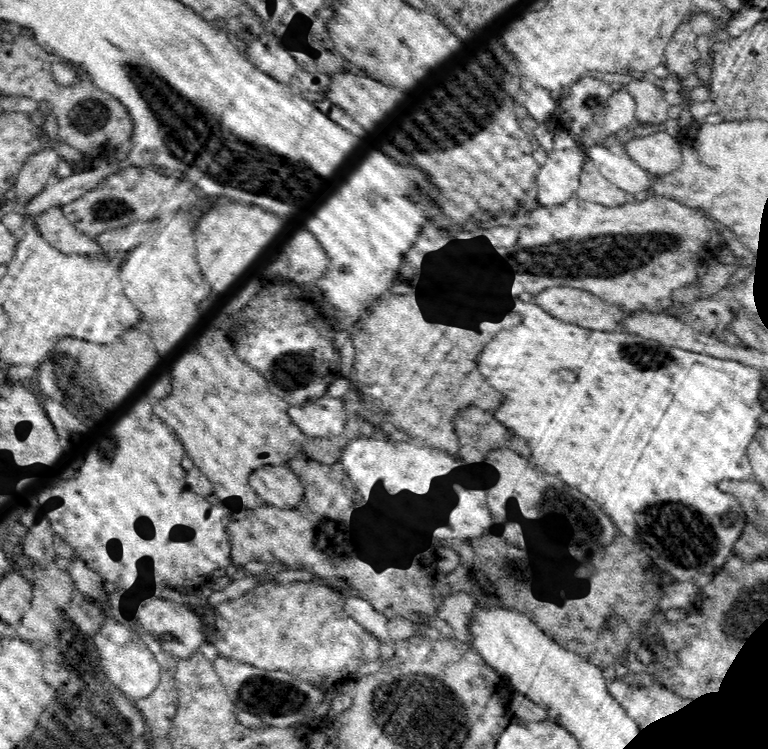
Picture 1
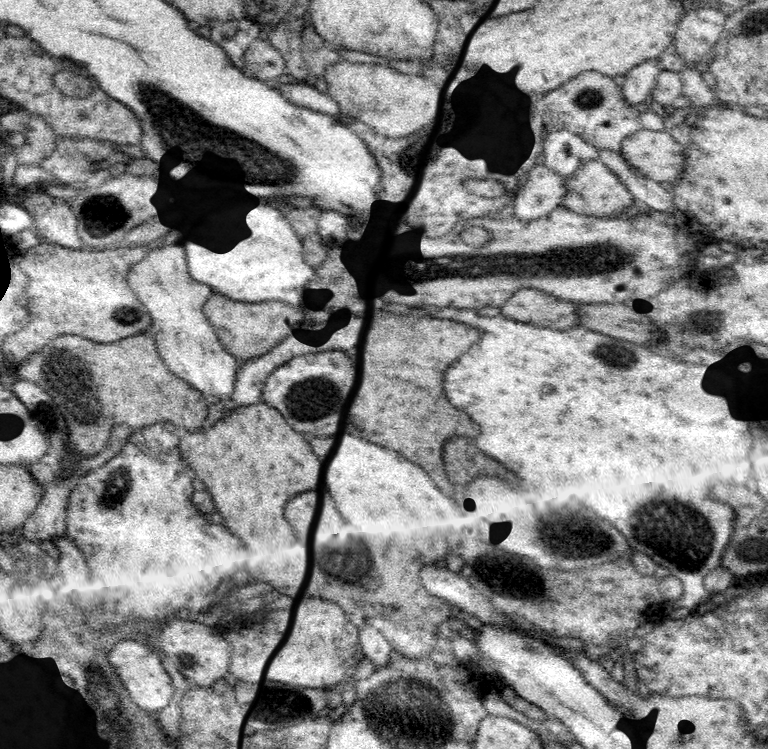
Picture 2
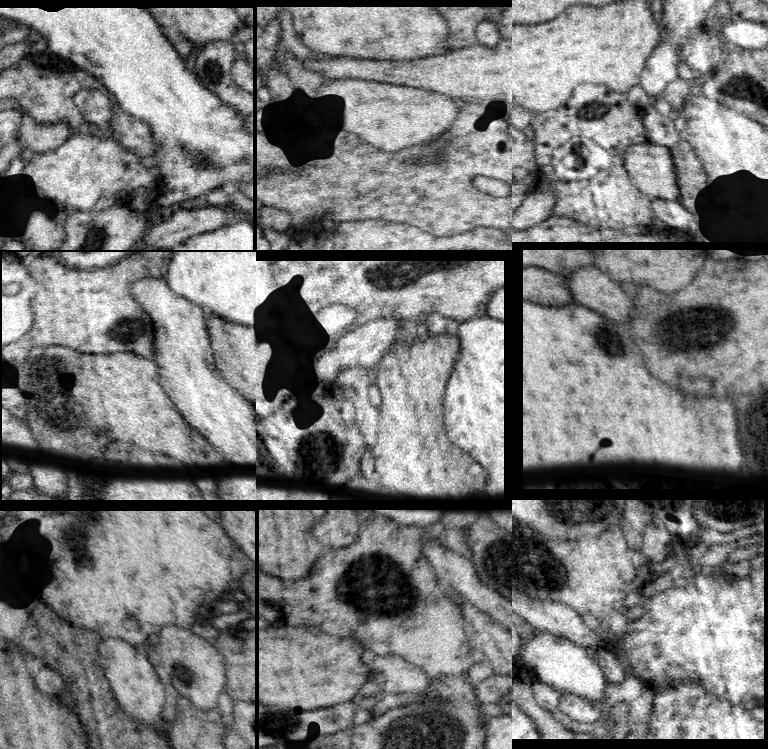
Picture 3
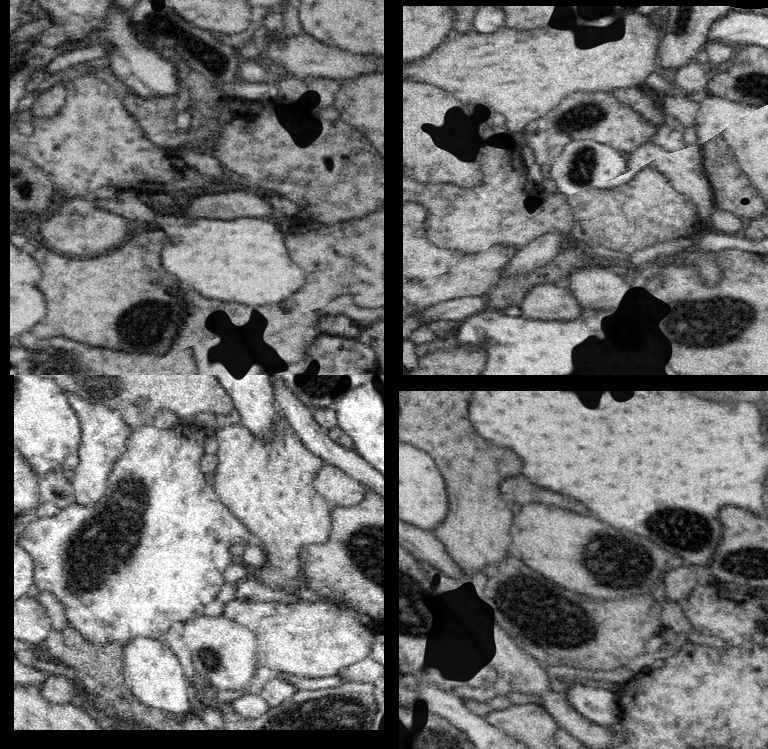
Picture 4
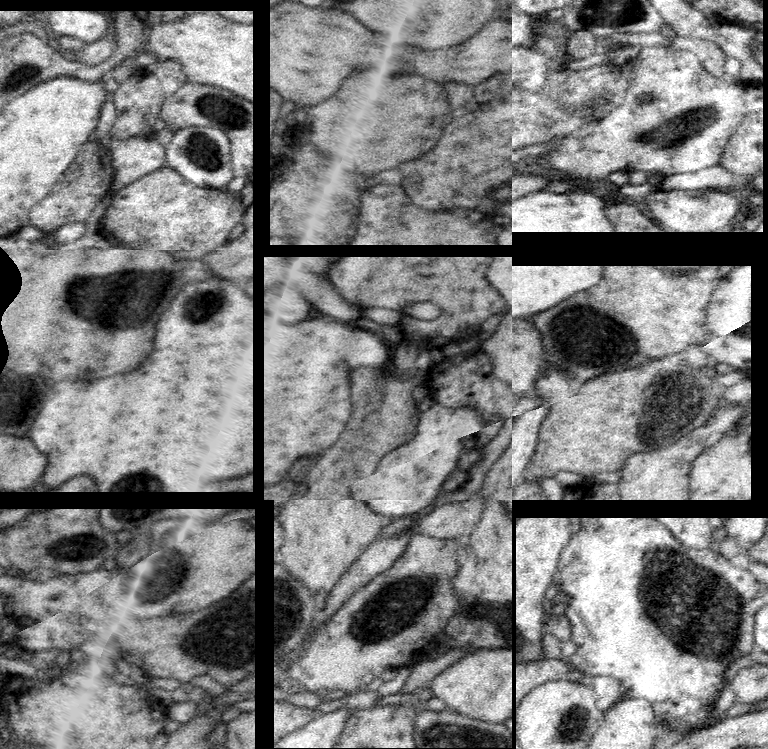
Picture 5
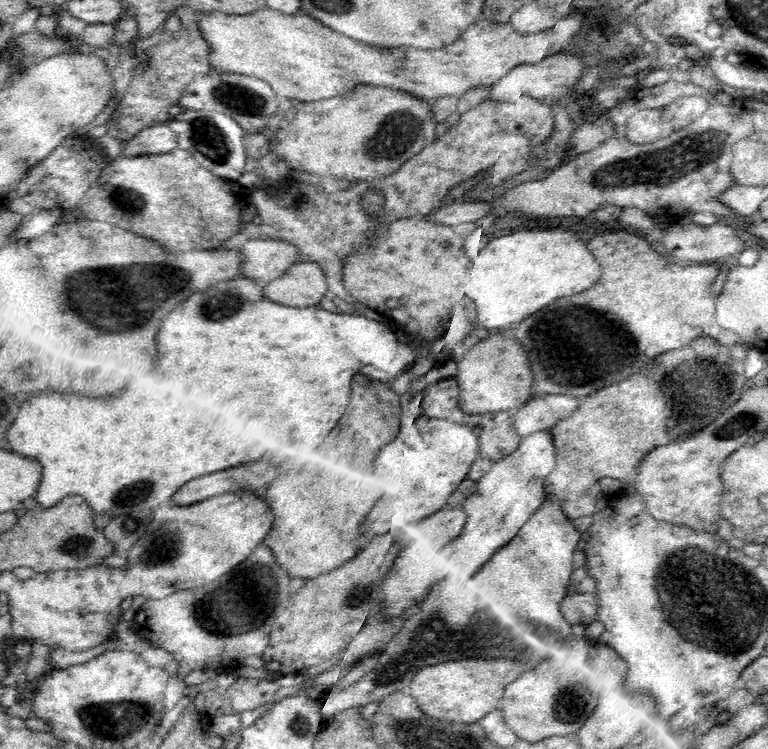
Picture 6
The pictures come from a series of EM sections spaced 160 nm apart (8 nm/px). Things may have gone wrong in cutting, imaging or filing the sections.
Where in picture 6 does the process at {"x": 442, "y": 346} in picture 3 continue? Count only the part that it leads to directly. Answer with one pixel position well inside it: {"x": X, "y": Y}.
{"x": 322, "y": 490}

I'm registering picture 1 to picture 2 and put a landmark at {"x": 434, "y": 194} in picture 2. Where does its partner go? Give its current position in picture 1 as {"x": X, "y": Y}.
{"x": 446, "y": 190}

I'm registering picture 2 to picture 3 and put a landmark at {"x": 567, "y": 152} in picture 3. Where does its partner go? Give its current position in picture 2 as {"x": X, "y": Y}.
{"x": 550, "y": 150}

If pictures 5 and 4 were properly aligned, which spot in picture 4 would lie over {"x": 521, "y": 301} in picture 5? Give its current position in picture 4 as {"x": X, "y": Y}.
{"x": 235, "y": 289}

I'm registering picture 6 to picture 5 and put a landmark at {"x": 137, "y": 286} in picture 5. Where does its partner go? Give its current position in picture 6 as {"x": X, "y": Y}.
{"x": 129, "y": 282}

